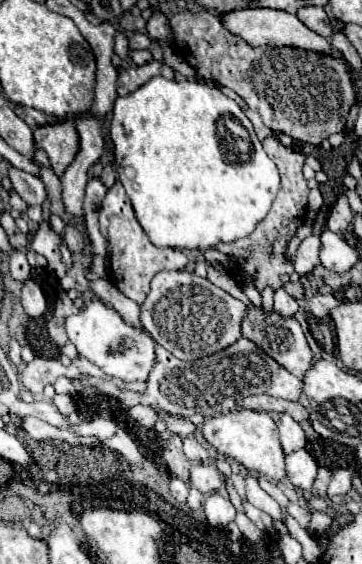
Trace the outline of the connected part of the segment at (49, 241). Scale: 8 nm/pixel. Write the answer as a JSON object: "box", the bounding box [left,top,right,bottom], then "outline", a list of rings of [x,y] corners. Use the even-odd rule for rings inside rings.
{"box":[30,222,66,278],"outline":[[[46,222],[40,224],[40,228],[36,230],[36,234],[32,236],[32,242],[30,242],[30,250],[42,254],[48,260],[48,268],[58,278],[62,278],[66,274],[66,266],[64,266],[64,262],[60,258],[60,250],[58,250],[60,242],[62,242],[62,238]]]}

